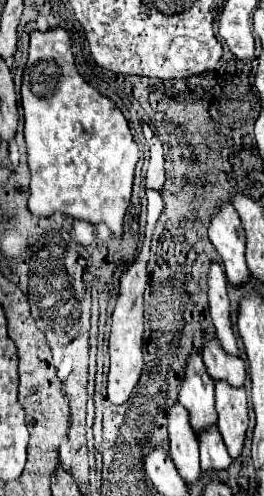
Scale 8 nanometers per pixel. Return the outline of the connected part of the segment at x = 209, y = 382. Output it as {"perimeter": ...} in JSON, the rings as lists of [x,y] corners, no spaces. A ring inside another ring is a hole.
{"perimeter":[[[191,353],[187,359],[187,367],[181,379],[181,403],[189,409],[191,425],[195,433],[201,427],[215,423],[215,401],[213,401],[213,379],[209,377],[205,363],[201,361],[201,353]]]}

